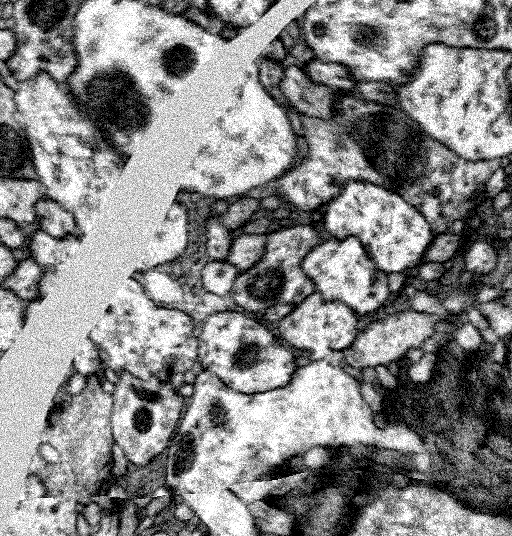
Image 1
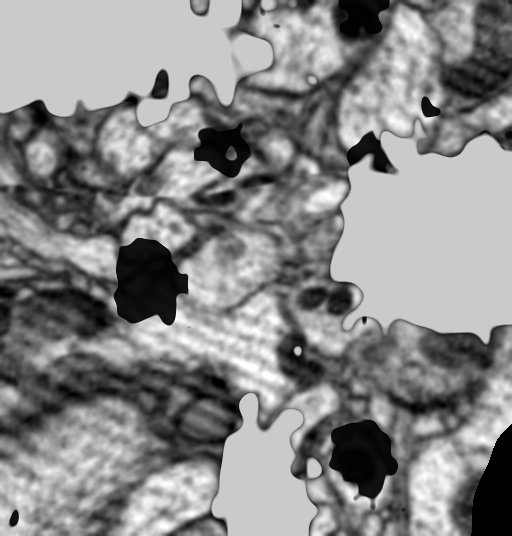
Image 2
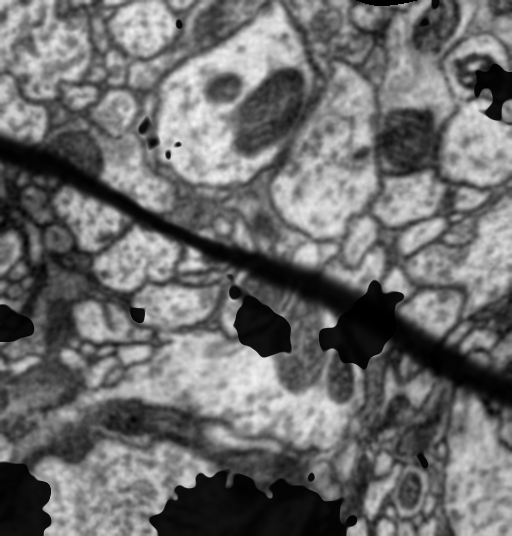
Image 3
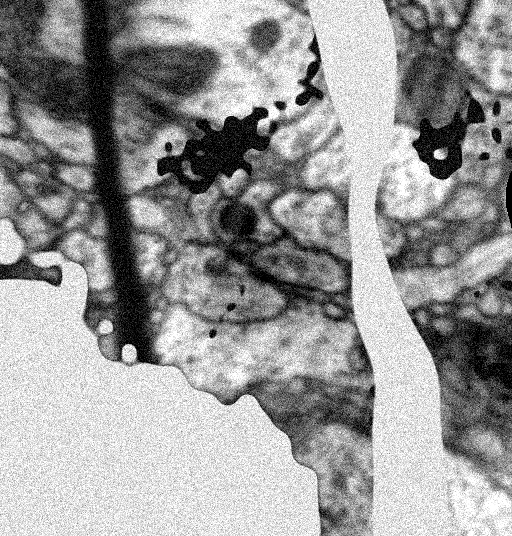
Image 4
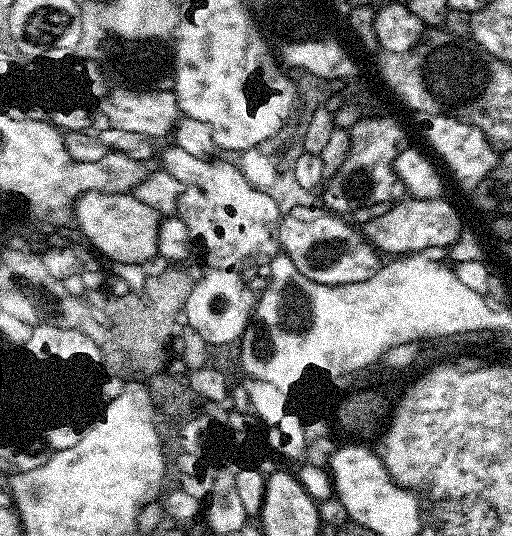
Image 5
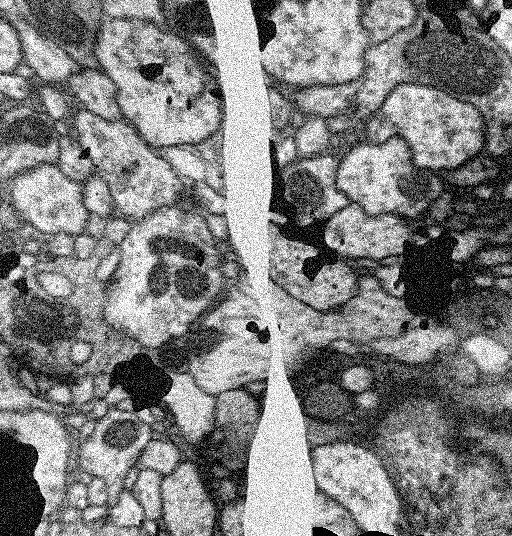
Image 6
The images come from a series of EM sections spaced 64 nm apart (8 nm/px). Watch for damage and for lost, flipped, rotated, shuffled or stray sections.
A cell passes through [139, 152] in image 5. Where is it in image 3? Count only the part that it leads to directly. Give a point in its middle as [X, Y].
[419, 233]

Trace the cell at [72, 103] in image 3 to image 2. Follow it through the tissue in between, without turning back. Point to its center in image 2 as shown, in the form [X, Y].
[200, 4]

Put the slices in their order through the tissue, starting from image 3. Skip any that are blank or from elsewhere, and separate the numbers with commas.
3, 5, 1, 4, 2, 6

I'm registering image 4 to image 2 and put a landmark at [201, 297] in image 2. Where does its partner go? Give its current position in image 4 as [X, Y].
[262, 311]

